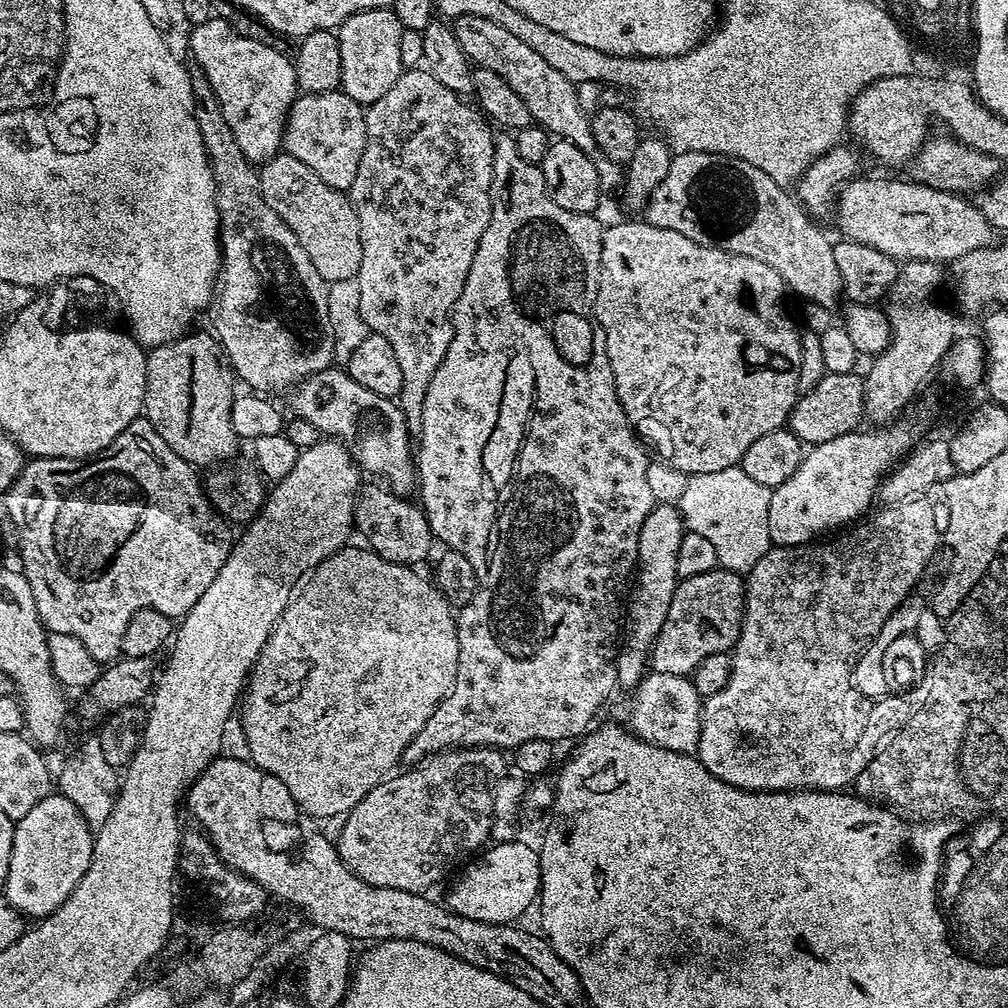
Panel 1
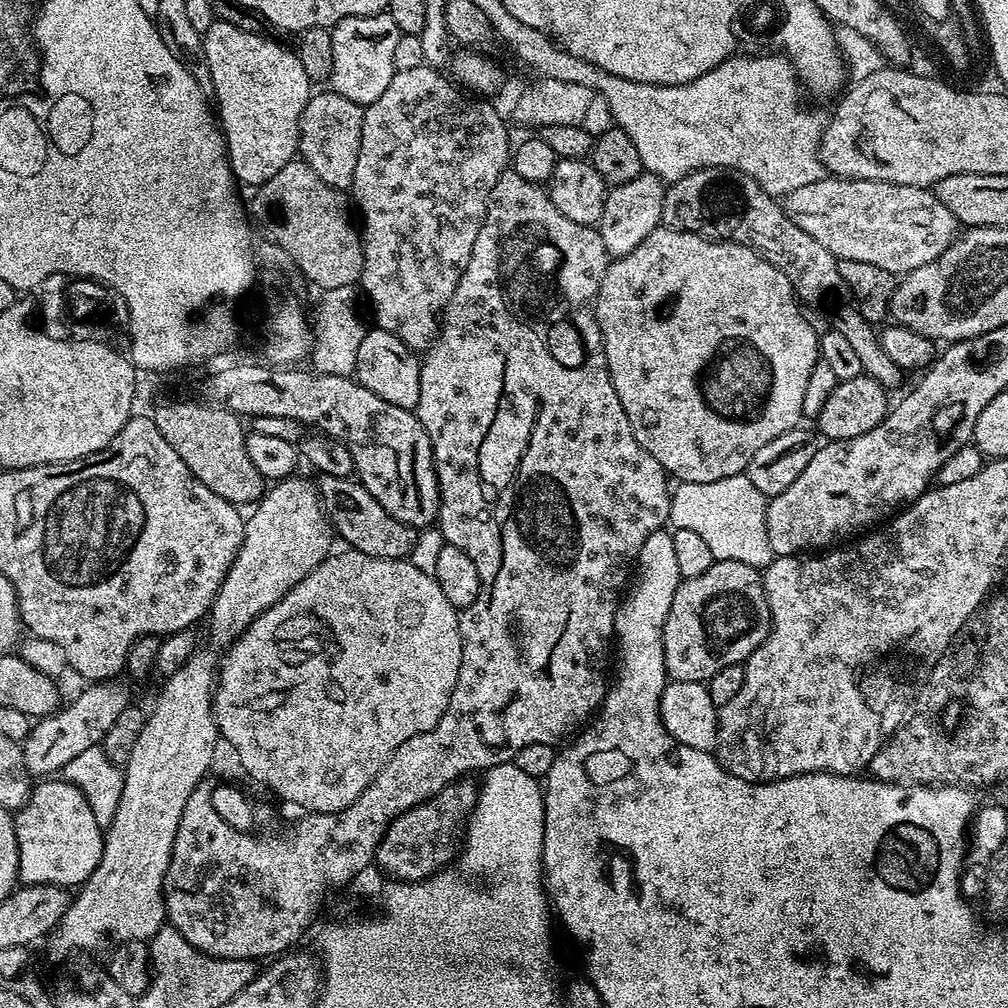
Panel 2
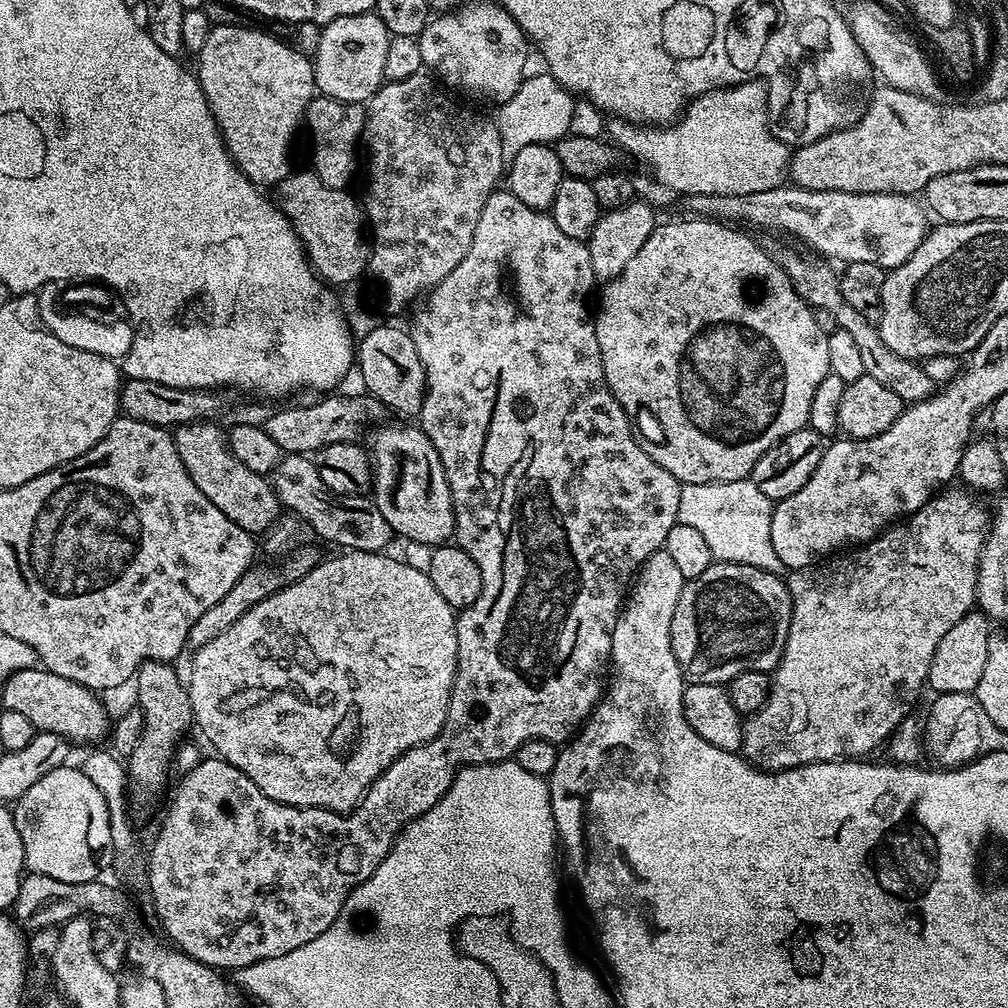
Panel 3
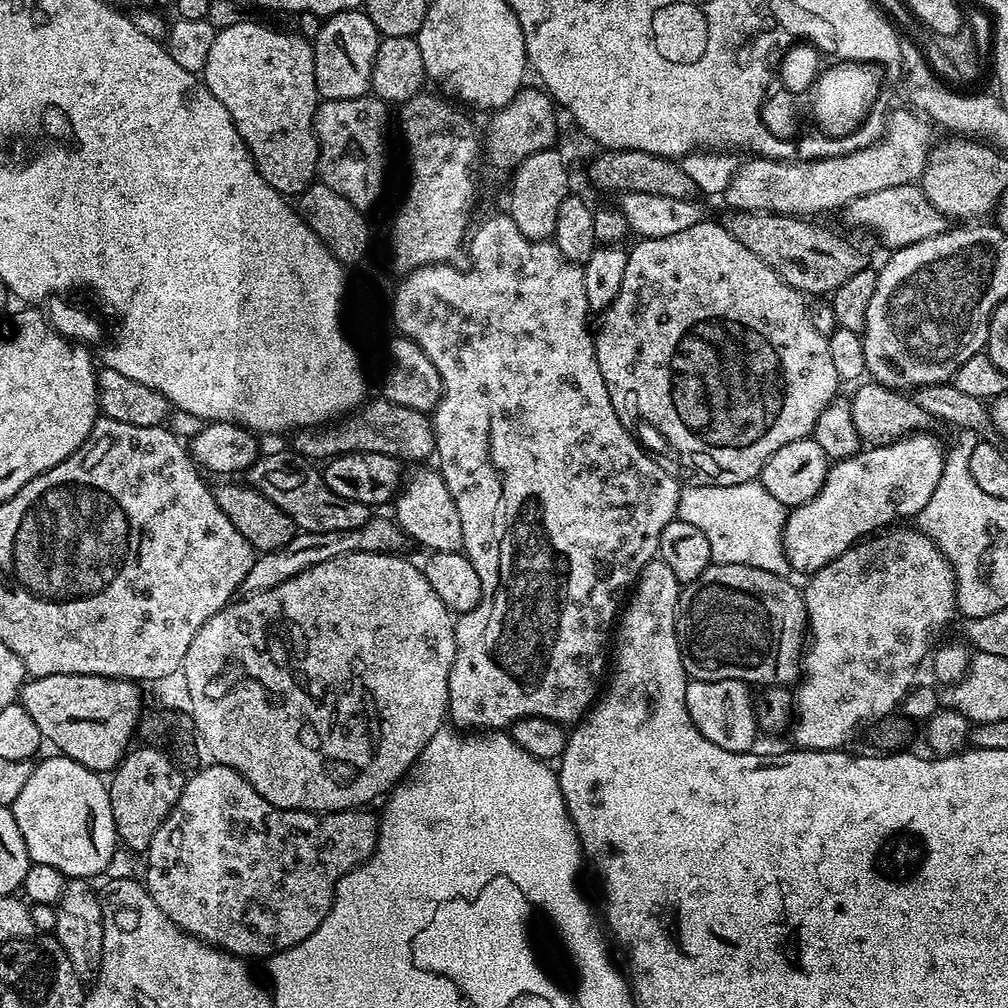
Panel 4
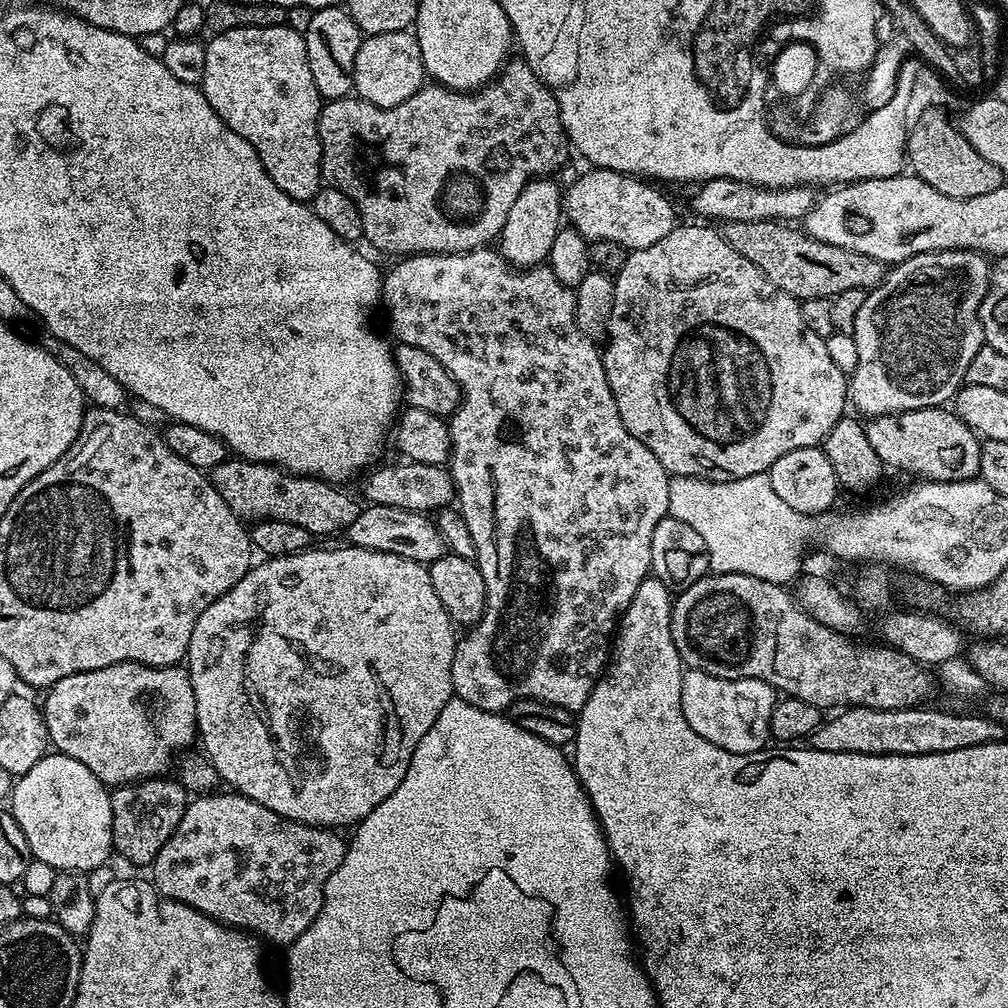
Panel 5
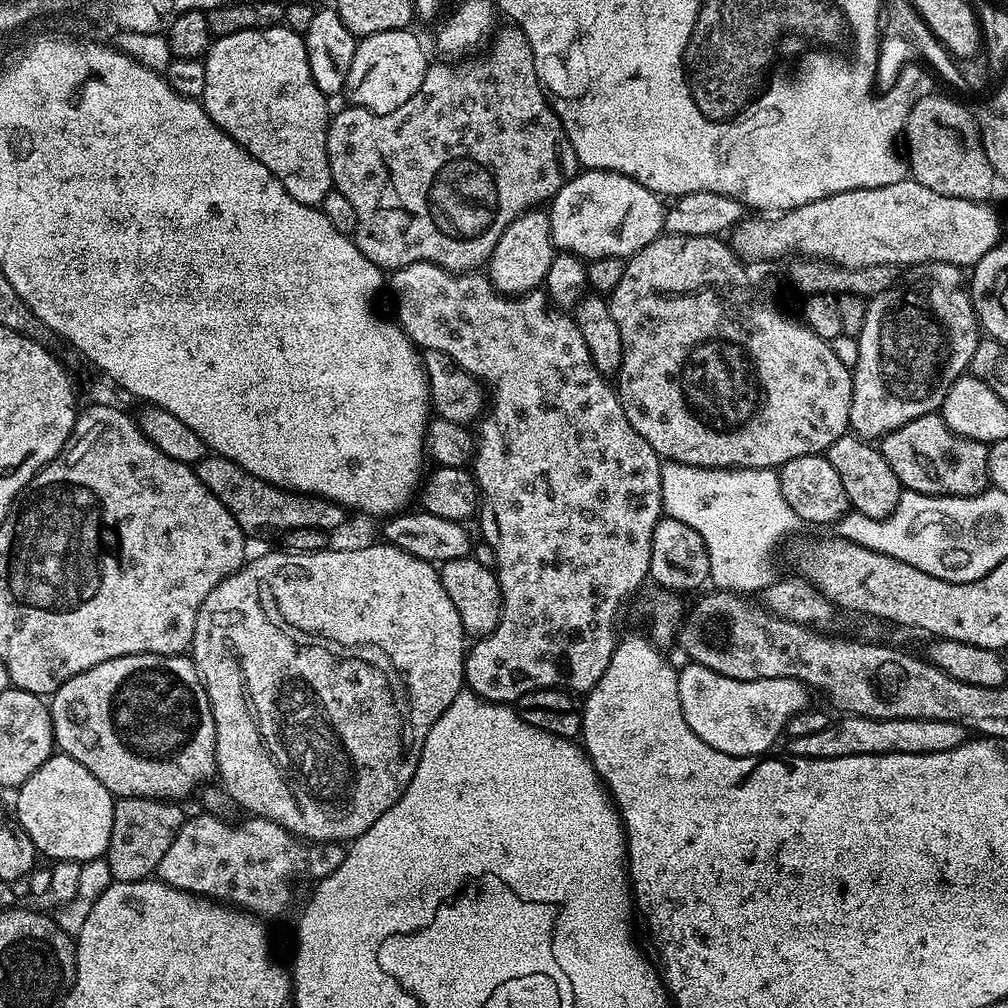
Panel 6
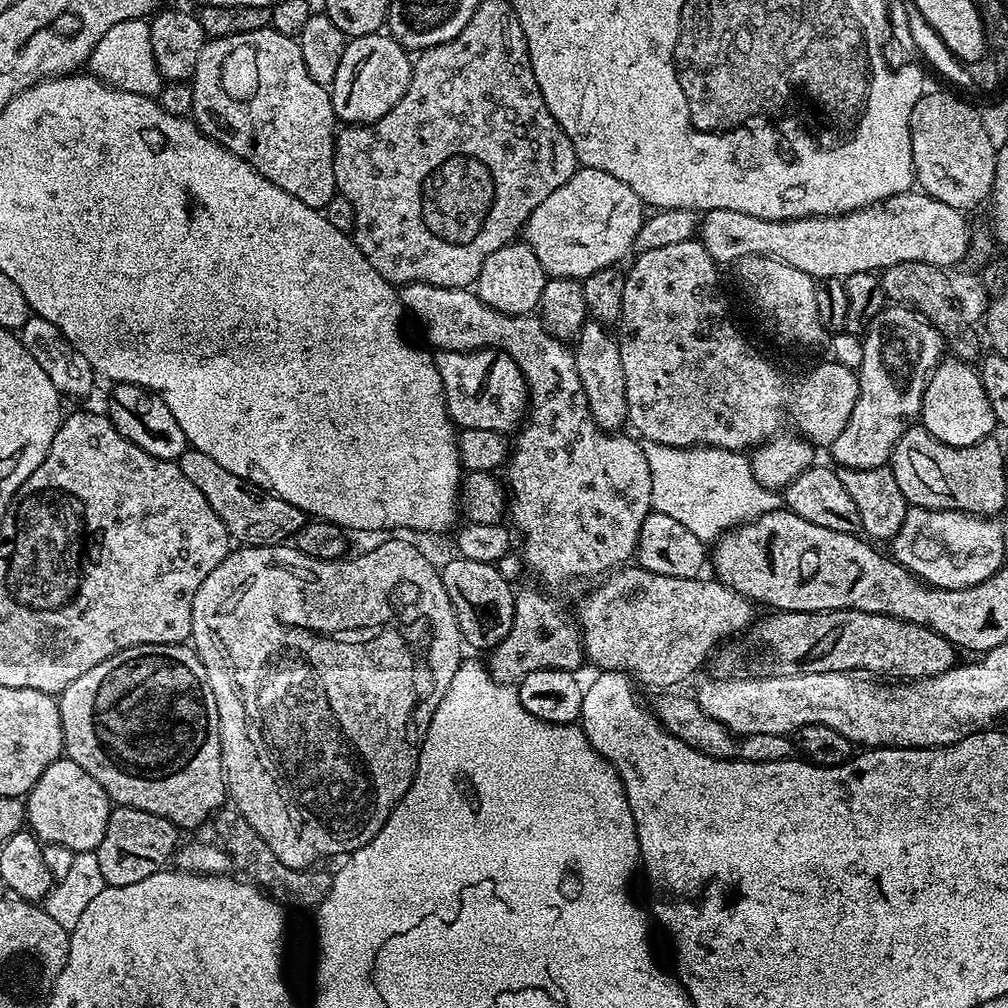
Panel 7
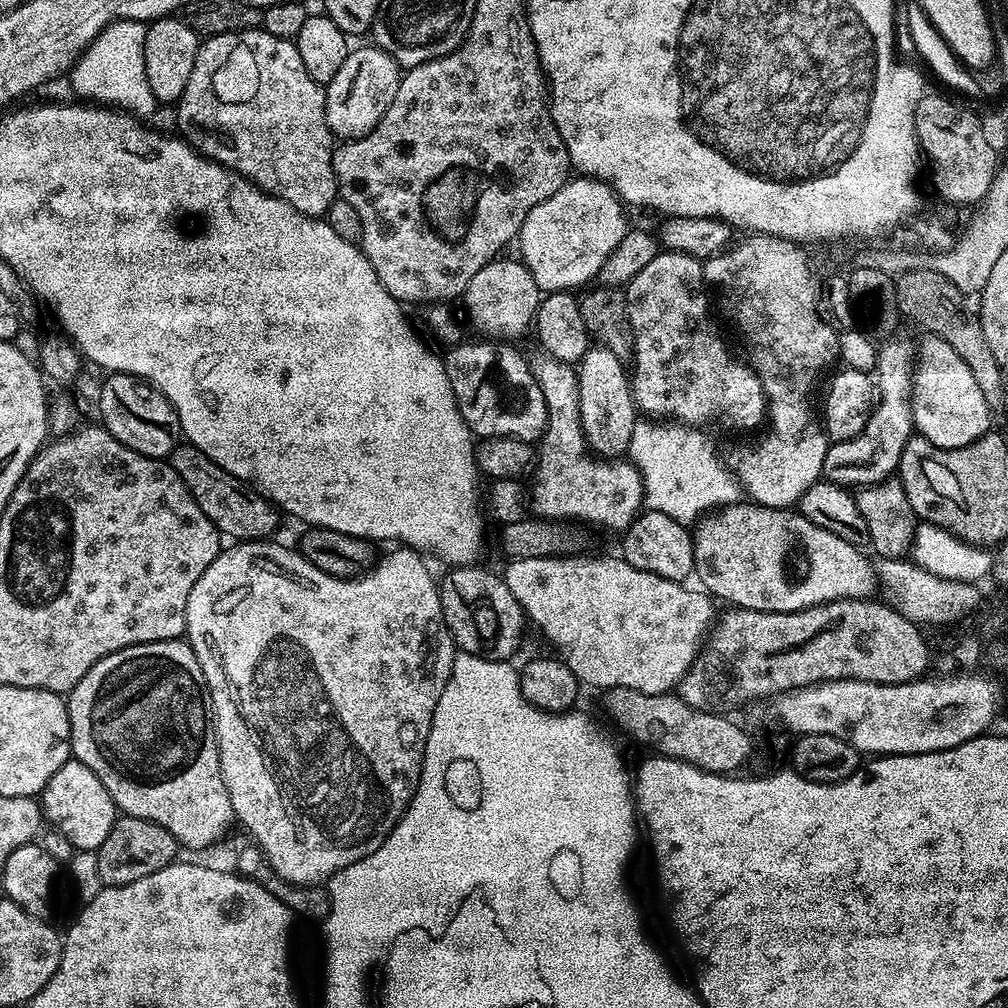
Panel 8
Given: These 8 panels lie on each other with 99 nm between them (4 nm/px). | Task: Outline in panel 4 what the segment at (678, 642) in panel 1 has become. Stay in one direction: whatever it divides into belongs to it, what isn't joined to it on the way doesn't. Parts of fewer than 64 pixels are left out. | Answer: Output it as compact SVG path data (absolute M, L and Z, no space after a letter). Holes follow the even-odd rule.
M713 562L698 579L683 585L676 611L676 637L689 680L795 685L802 676L808 615L803 591L790 581L788 576L770 574L758 566Z

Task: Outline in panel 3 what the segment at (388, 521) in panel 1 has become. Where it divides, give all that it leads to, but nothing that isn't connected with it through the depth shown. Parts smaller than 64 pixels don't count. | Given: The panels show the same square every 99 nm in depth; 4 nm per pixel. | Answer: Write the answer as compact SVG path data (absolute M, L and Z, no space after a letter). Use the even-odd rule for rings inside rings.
M281 455L280 465L274 473L274 487L277 498L287 511L289 508L297 512L322 539L332 544L345 544L345 549L354 552L384 552L387 544L394 540L393 530L386 518L382 518L382 510L378 510L375 499L364 494L345 495L341 499L322 482L315 463L307 455Z

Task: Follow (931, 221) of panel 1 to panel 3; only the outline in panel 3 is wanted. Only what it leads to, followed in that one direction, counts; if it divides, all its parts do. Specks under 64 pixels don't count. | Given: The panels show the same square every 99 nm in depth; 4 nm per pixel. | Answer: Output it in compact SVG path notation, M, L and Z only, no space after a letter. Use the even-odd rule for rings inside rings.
M777 186L749 196L692 194L687 197L688 208L692 211L689 213L700 218L717 218L722 222L749 220L750 223L761 224L764 228L782 228L805 240L821 257L849 264L874 262L885 270L894 269L906 262L906 258L910 258L910 254L918 250L918 246L930 231L930 223L928 224L927 218L924 217L925 209L921 201L908 194L784 187Z

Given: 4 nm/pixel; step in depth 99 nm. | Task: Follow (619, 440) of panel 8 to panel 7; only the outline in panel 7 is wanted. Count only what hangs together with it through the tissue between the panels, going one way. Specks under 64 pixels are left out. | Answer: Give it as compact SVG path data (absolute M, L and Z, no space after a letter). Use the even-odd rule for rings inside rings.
M589 319L582 326L580 335L574 341L578 376L582 378L582 390L590 406L590 414L599 428L620 430L628 424L626 406L626 374L622 374L620 340L611 336L609 329L597 320Z

